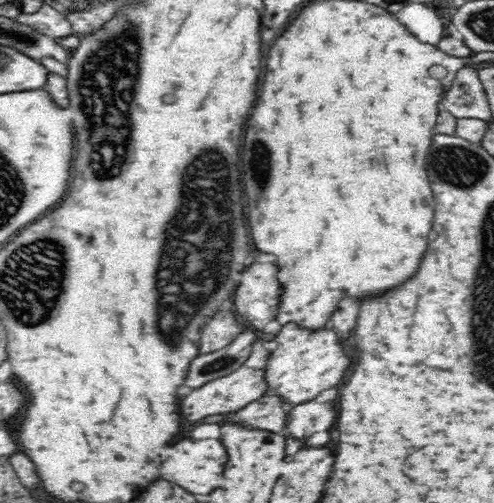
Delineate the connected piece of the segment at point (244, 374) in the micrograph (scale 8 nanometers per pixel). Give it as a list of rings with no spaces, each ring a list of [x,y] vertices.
[[[256,341],[252,347],[250,357],[236,371],[230,375],[214,379],[205,383],[201,388],[194,388],[190,395],[182,399],[182,413],[188,421],[198,421],[210,415],[223,415],[224,413],[234,413],[240,411],[246,405],[250,405],[256,399],[264,397],[268,393],[268,382],[266,382],[266,365],[270,359],[272,351]]]

